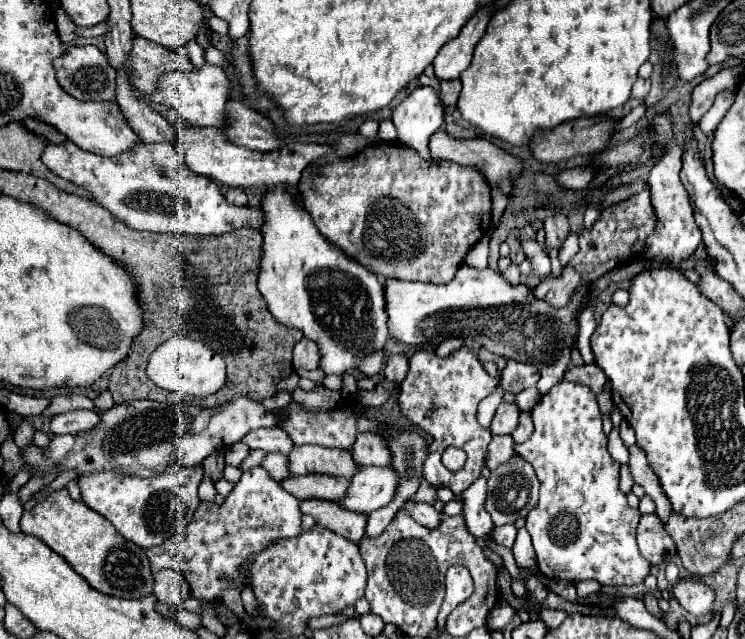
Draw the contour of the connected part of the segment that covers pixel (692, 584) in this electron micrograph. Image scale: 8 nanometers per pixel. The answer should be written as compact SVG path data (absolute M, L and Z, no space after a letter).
M682 581L682 583L674 585L674 595L676 595L678 603L696 617L712 613L714 593L716 591L702 581Z

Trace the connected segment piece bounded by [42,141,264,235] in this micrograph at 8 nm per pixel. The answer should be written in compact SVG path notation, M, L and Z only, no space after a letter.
M72 141L60 145L50 143L44 149L42 161L56 175L88 189L98 205L106 207L114 217L138 231L222 235L246 225L256 233L264 231L262 209L230 205L224 199L220 185L186 167L184 155L180 155L172 143L140 143L116 157L88 153Z

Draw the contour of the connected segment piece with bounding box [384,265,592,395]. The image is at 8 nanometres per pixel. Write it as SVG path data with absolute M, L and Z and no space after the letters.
M464 265L446 285L386 279L384 289L392 339L428 349L452 337L472 339L494 355L538 367L538 391L546 395L556 383L564 381L564 373L570 369L572 349L580 333L578 317L588 307L592 285L576 287L568 305L560 309L536 299L534 289L528 285L510 285L496 269L476 271Z

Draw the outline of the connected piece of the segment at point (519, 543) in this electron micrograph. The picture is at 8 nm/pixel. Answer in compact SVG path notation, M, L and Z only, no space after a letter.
M520 529L518 531L518 539L512 547L512 553L514 553L514 559L520 567L532 567L536 569L536 553L532 549L532 543L530 543L530 535L526 529Z

